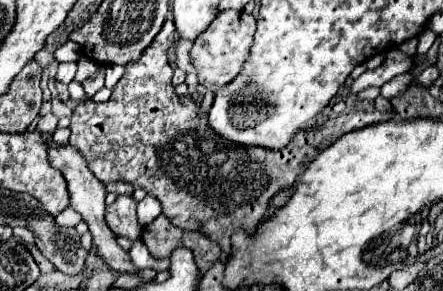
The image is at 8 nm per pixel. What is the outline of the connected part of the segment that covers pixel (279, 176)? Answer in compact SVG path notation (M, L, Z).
M168 18L160 30L160 34L154 38L152 46L144 50L142 58L138 62L132 62L126 66L124 78L114 86L112 96L108 102L94 102L84 100L80 102L72 112L72 124L70 124L70 144L76 146L80 154L88 158L88 166L92 172L96 172L98 180L102 184L122 180L132 184L134 188L142 188L148 194L156 196L162 204L162 210L166 218L186 230L200 230L210 240L218 242L222 252L228 254L230 250L230 236L236 230L254 230L258 218L266 216L270 200L280 192L290 188L300 172L300 158L310 158L318 154L322 148L330 146L328 142L334 142L342 134L348 134L352 130L360 130L364 126L372 126L376 122L386 122L394 118L396 112L348 112L340 114L338 118L328 120L320 128L312 130L298 130L290 144L282 150L270 150L264 146L242 146L236 142L230 142L216 134L208 126L208 116L200 116L200 104L190 96L176 96L172 84L168 82L168 72L174 72L168 64L166 50L176 40L176 26L174 20Z

